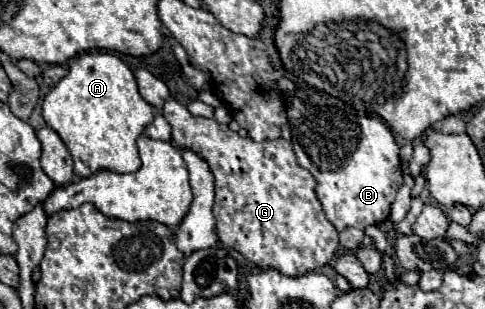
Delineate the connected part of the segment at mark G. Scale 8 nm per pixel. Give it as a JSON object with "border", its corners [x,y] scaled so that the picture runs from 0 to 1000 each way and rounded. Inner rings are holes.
{"border":[[[342,320],[338,385],[355,411],[355,456],[416,502],[441,560],[441,709],[462,799],[487,806],[536,871],[569,871],[594,896],[676,858],[697,806],[697,748],[676,722],[647,625],[652,579],[610,528],[602,463],[573,443],[524,456],[495,443],[445,385],[400,379],[363,320]]]}

